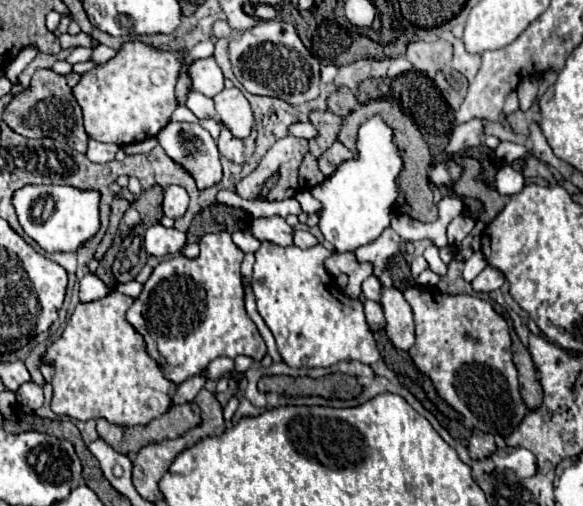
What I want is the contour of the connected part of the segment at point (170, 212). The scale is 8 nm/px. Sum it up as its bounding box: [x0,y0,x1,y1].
[162,186,188,220]

